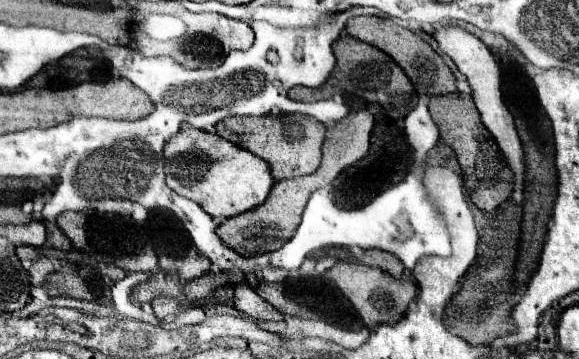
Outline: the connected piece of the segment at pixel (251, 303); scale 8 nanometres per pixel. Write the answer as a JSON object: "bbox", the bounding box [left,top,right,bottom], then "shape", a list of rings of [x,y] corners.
{"bbox":[234,283,284,321],"shape":[[[238,283],[234,287],[234,307],[254,319],[264,319],[264,321],[284,319],[284,315],[276,311],[270,303],[260,299],[260,295],[248,283]]]}

